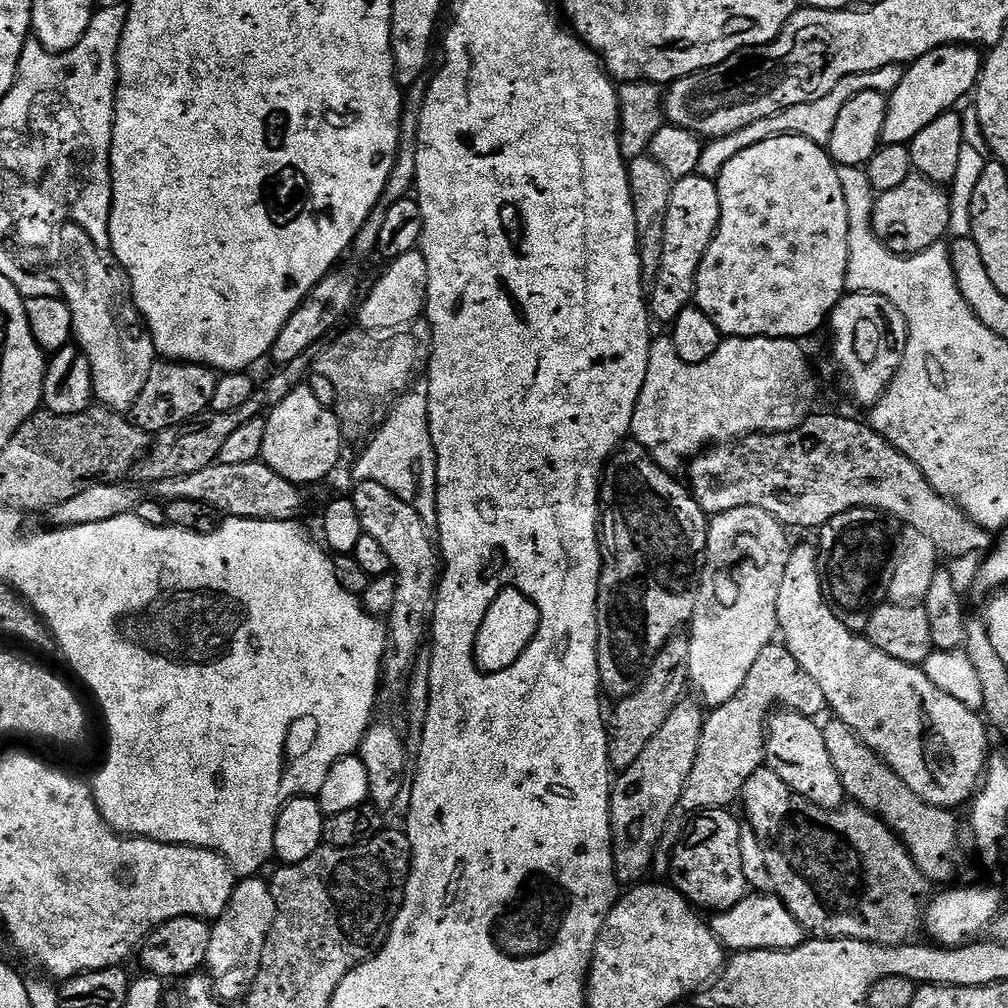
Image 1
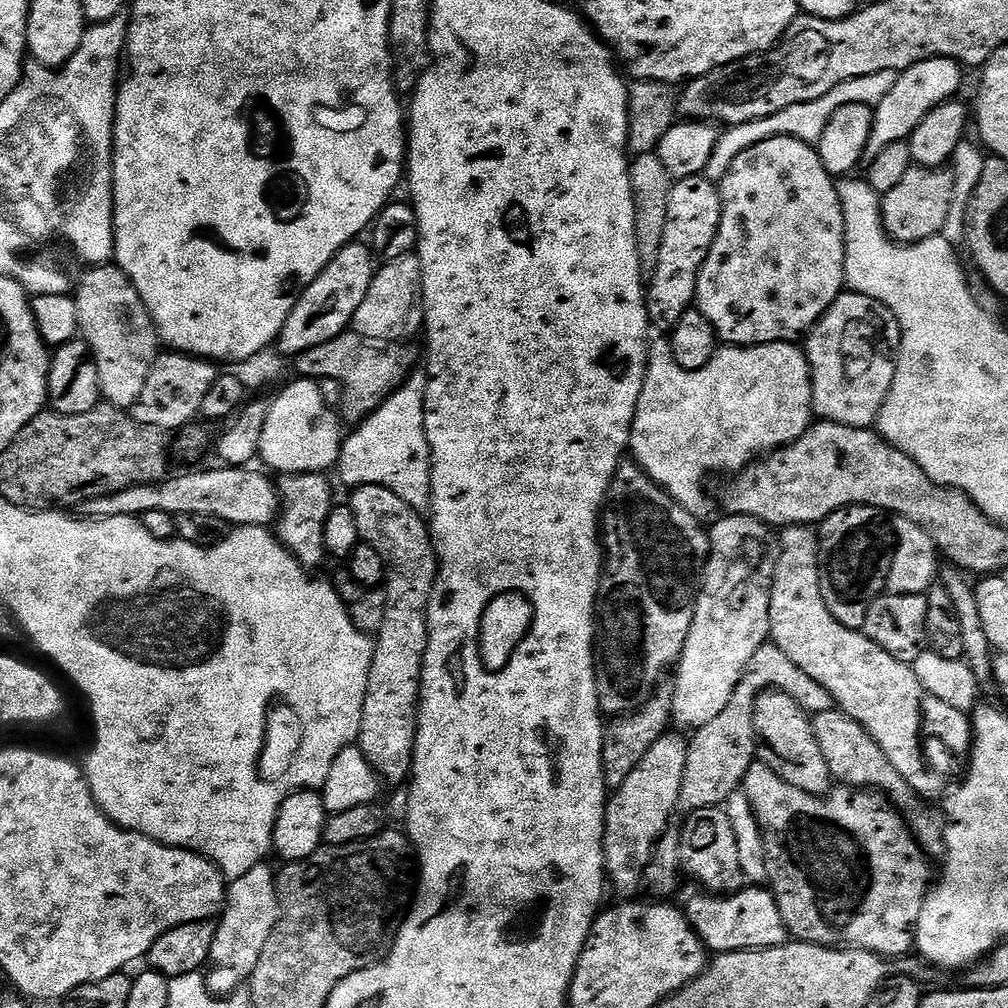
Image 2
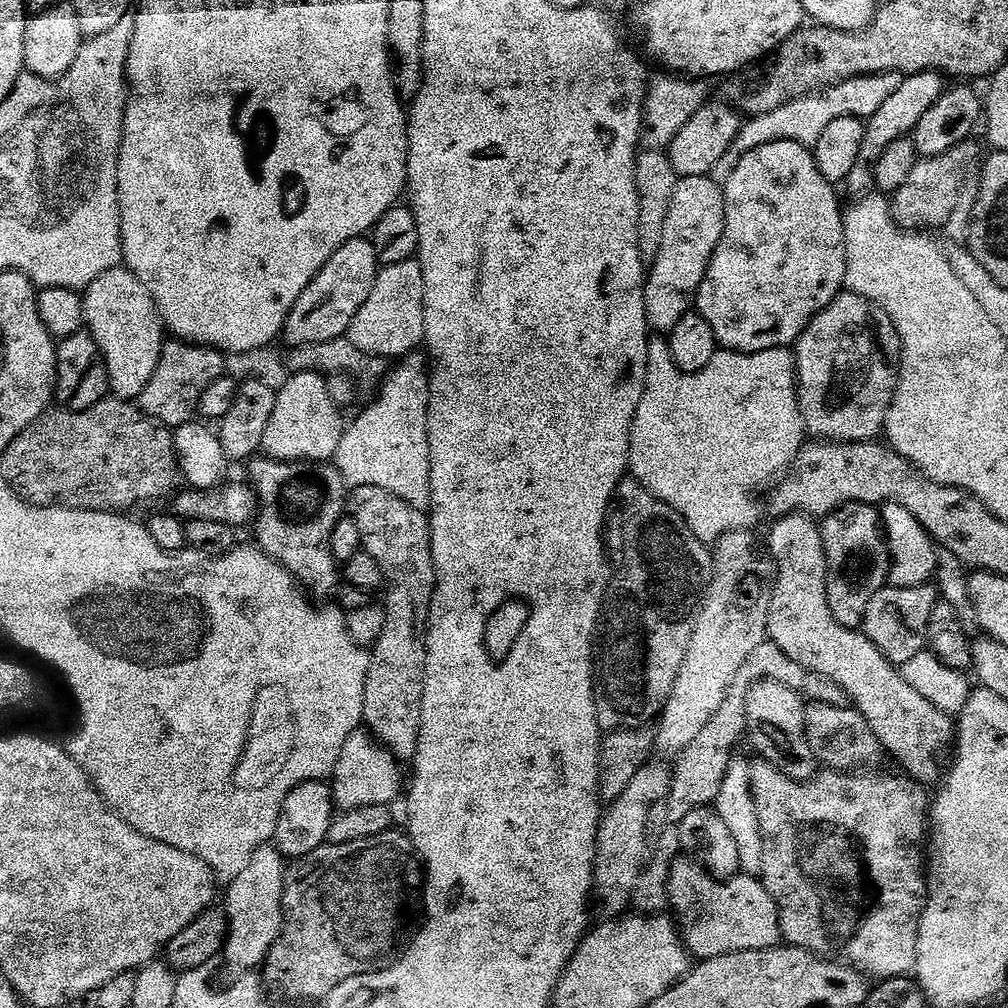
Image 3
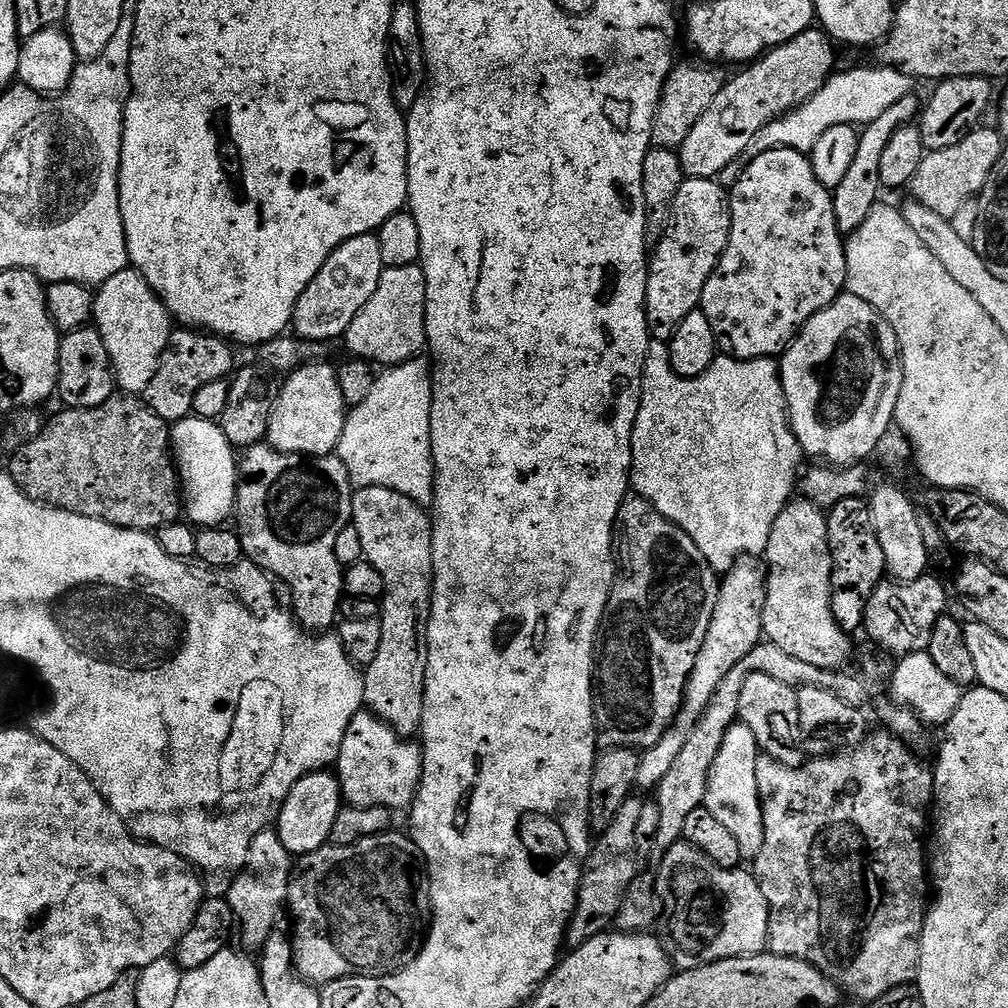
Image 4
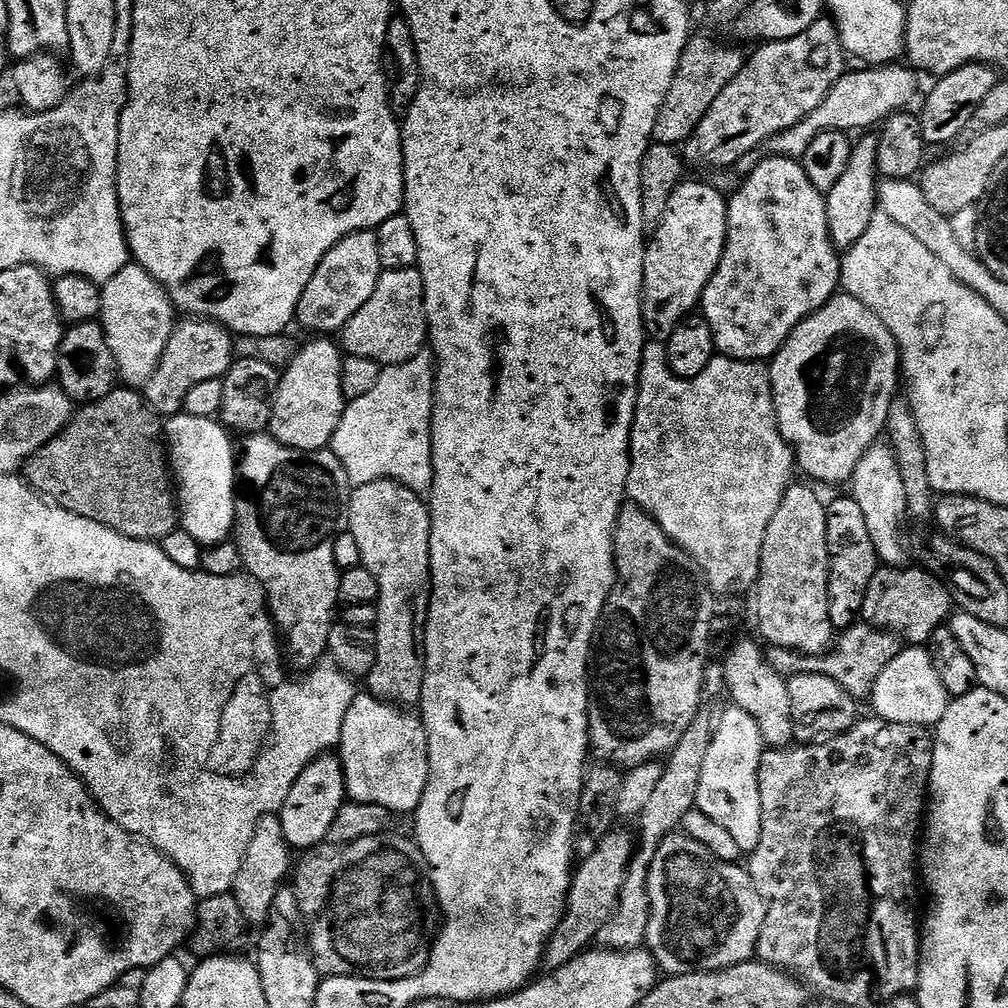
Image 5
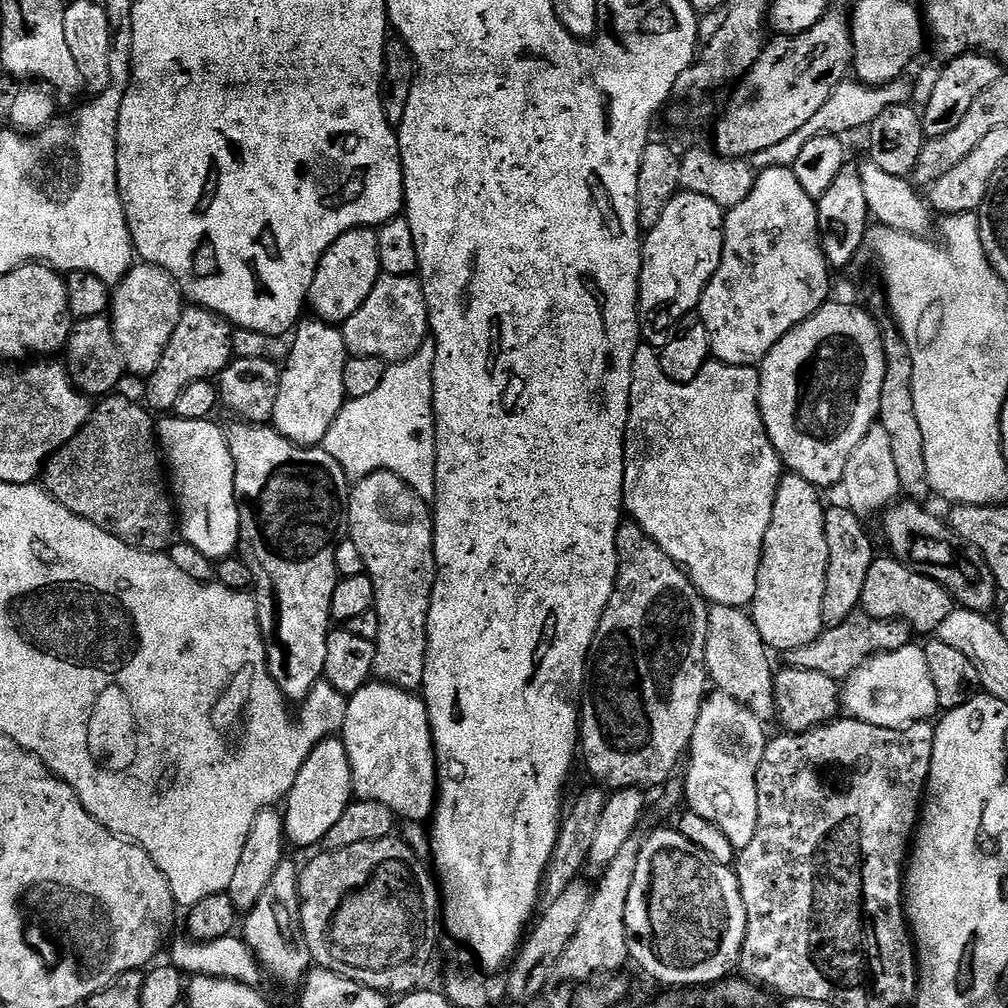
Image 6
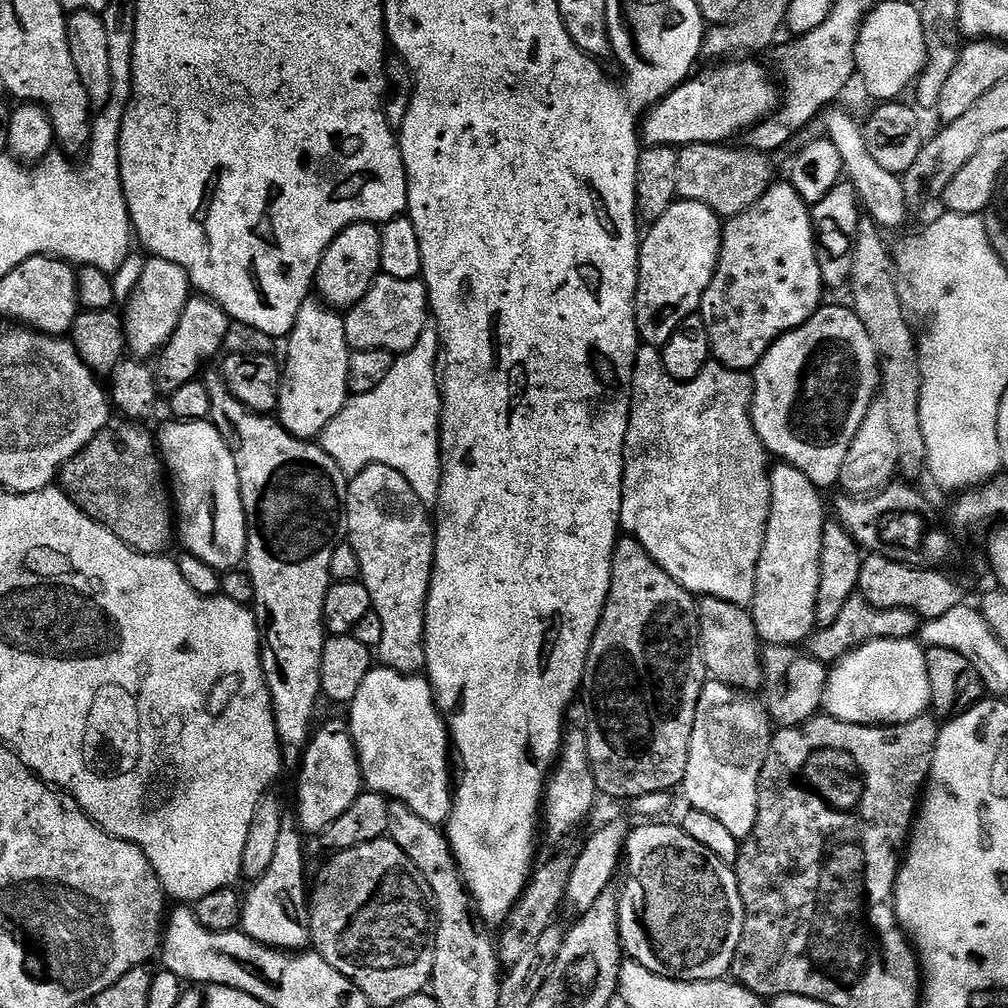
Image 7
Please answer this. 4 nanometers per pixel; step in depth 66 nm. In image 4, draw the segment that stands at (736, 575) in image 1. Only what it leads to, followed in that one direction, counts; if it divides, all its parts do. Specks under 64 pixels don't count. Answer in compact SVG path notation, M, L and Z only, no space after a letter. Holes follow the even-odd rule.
M755 556L739 557L731 570L723 573L720 580L720 597L714 606L714 618L710 618L706 638L702 642L702 648L698 650L694 670L684 691L684 702L666 734L662 734L662 738L654 747L643 749L636 779L637 789L654 790L662 782L662 778L666 778L670 766L674 766L675 760L678 759L682 746L686 746L686 738L702 718L706 706L710 706L710 698L714 698L714 690L718 690L722 678L726 678L726 674L730 674L730 670L734 670L734 666L738 666L738 662L742 662L742 658L746 658L746 654L750 654L750 650L754 650L754 646L761 643L764 636L762 610L767 593L766 572L761 561Z

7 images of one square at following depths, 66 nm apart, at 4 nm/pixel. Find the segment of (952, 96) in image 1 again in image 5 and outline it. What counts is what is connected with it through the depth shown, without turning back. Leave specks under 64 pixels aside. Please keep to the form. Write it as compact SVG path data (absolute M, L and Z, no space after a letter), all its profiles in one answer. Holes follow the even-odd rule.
M872 134L861 135L853 143L850 162L843 172L842 178L834 182L834 186L826 194L826 222L828 223L828 239L836 248L837 253L843 254L866 234L872 224L872 219L878 215L878 200L874 195L874 180L876 172L876 136Z

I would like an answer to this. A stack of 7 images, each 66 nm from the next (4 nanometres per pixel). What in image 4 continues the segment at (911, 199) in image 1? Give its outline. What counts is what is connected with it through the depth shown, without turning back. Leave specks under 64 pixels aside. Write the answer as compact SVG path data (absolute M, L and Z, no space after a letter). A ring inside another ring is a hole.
M980 127L965 132L959 144L946 146L937 152L925 151L922 166L918 166L918 174L914 174L910 185L911 199L917 200L922 206L930 206L934 214L956 218L968 199L971 201L979 197L986 186L986 178L990 178L990 170L1006 150L1005 137L995 127Z

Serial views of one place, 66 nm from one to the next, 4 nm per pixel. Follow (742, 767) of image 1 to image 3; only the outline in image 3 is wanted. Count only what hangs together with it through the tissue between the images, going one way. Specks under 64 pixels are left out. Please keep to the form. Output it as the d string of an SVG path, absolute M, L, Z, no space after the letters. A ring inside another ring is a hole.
M766 642L762 646L756 647L747 656L746 662L742 662L742 670L738 670L738 674L734 674L734 682L730 682L730 686L726 690L726 698L722 698L722 706L718 706L714 718L710 718L710 722L706 722L706 727L698 733L698 738L694 738L694 742L690 742L690 746L686 746L686 750L682 750L679 756L675 757L672 768L672 785L666 801L668 825L665 826L660 841L657 844L655 841L654 851L647 861L644 873L638 878L638 886L634 886L631 907L637 913L660 914L668 908L670 866L682 852L680 847L682 818L686 818L686 814L699 808L715 805L718 790L722 790L722 778L726 778L726 770L732 765L733 759L737 755L736 747L739 746L740 739L742 741L745 739L748 730L746 722L748 691L763 680L782 682L782 686L790 686L790 690L799 692L808 702L839 708L849 707L850 704L846 690L842 690L842 686L838 686L838 682L834 682L814 670L806 670L806 666L794 662L794 658L789 658L782 650L778 650L776 644Z

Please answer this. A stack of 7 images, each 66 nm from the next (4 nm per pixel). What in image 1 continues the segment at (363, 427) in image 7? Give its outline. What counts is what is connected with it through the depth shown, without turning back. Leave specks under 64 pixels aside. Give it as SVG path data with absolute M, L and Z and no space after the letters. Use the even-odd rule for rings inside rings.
M417 382L400 397L400 400L392 408L383 424L372 433L370 439L363 445L364 453L360 456L360 476L366 480L373 480L386 490L398 494L402 502L416 507L416 513L420 515L425 525L432 526L436 523L436 455L430 438L430 426L428 425L428 385Z

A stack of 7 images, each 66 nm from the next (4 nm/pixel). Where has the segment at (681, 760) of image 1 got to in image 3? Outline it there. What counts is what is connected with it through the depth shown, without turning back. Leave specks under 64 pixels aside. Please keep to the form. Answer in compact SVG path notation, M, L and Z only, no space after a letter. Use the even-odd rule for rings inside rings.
M649 762L646 766L642 766L642 770L638 770L638 774L634 774L630 786L626 786L626 791L614 803L607 805L606 811L600 818L600 829L596 835L596 865L594 866L592 883L595 903L600 903L601 910L605 912L603 915L608 918L615 918L629 911L634 886L638 886L638 878L644 873L646 867L646 853L650 848L648 819L652 816L652 807L655 804L663 805L670 794L672 768L669 765L656 763Z

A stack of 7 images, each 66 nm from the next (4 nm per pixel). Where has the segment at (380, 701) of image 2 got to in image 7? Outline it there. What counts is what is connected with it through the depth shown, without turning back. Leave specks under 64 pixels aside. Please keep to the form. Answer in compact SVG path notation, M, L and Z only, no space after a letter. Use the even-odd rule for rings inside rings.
M371 464L348 482L346 513L346 543L358 554L360 580L370 590L372 611L382 622L382 638L378 647L381 665L404 676L415 676L425 671L424 619L428 605L428 591L432 588L432 567L436 561L436 529L430 519L430 510L410 490L410 482L390 470L390 466Z

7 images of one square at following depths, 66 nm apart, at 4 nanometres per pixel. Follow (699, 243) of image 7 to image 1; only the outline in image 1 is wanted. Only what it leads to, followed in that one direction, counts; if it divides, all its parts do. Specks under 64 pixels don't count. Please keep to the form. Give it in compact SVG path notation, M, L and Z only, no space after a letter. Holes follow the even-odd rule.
M699 174L684 176L675 181L670 194L670 206L666 210L666 230L662 242L662 262L658 266L658 274L650 284L650 295L646 303L651 319L664 326L671 326L692 303L696 294L696 275L700 269L702 258L710 246L710 242L716 236L716 227L720 221L720 203L718 202L718 190L716 181Z

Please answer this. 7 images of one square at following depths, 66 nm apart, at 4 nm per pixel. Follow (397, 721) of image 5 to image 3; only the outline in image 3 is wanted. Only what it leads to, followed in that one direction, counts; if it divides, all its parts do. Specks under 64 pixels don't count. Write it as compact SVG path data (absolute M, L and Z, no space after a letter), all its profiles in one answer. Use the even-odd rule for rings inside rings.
M358 730L354 734L350 734L350 738L346 738L346 746L342 746L342 754L336 763L336 769L332 772L330 777L330 787L332 790L332 799L335 807L340 810L354 810L358 806L382 806L383 804L392 806L395 805L395 800L402 796L402 788L400 792L400 768L402 768L401 761L395 760L394 757L378 743L376 737L369 734L367 731Z

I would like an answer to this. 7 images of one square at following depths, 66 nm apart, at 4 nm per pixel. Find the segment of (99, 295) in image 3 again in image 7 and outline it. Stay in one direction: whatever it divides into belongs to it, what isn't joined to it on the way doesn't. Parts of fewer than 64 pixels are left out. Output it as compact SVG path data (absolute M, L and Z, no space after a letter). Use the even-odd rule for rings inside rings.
M157 256L145 259L142 278L138 278L132 296L126 302L128 309L122 312L127 351L136 358L149 358L165 348L178 326L178 318L182 318L189 295L188 275L182 266L174 266L174 262L166 262Z

